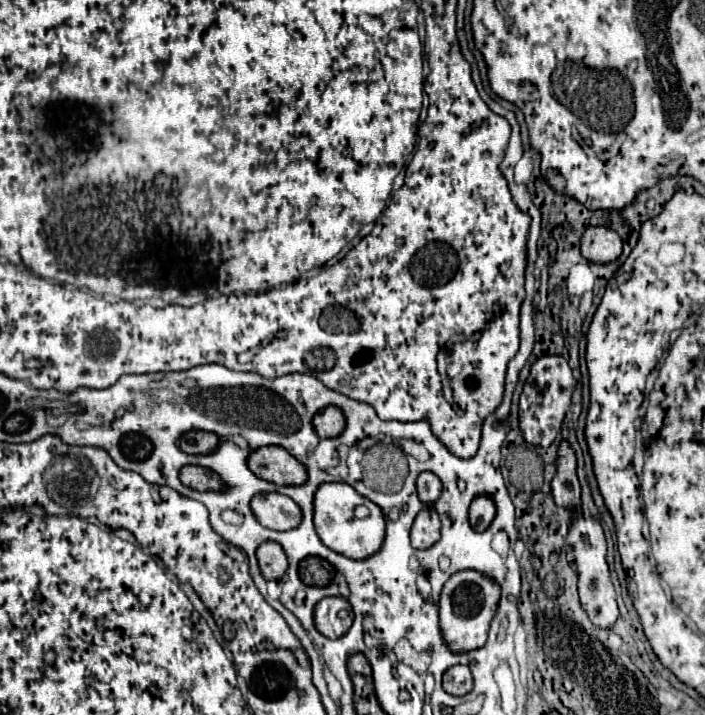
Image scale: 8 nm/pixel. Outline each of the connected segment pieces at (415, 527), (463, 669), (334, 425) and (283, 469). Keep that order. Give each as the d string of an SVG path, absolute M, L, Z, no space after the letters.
M422 509L410 529L410 543L414 549L428 549L440 539L440 517L434 509Z
M454 665L454 667L450 667L444 673L442 687L450 695L466 695L466 693L470 693L472 687L474 687L472 675L470 675L470 667L468 665Z
M334 405L322 409L314 417L314 427L320 437L338 437L344 431L344 425L346 425L344 413Z
M270 445L254 451L248 459L248 467L254 475L276 485L304 485L308 479L306 467L284 447Z

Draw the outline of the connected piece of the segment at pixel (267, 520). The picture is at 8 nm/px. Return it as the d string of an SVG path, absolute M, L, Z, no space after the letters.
M258 493L252 499L252 511L260 525L274 531L290 531L302 521L300 507L280 493Z

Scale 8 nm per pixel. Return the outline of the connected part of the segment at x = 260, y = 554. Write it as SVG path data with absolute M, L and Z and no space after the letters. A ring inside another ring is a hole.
M266 541L258 547L256 551L256 557L258 557L258 563L260 563L260 571L264 575L264 579L282 579L286 575L286 569L288 569L288 559L286 559L286 553L284 549L274 543L274 541Z

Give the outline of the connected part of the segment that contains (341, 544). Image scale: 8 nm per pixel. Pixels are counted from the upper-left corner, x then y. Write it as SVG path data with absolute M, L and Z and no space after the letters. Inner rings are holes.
M324 483L320 485L320 489L316 491L314 497L314 525L316 525L316 533L322 539L322 543L326 547L330 547L336 553L342 553L350 559L368 559L370 555L374 555L382 543L384 543L384 535L386 535L386 521L384 521L384 513L378 505L374 505L372 501L368 501L366 497L358 495L356 489L348 483ZM358 505L366 505L370 509L370 515L366 519L358 519L354 515L354 509Z

